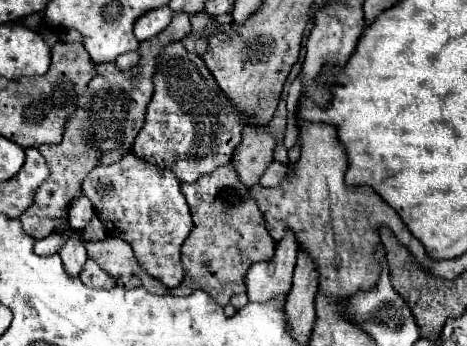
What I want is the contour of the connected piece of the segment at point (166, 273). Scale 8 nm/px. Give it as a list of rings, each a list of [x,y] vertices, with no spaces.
[[[128,151],[122,155],[122,161],[94,167],[94,171],[84,177],[82,193],[94,203],[106,233],[126,239],[140,265],[152,277],[172,289],[182,283],[184,267],[180,263],[180,247],[192,229],[192,219],[180,183],[170,169],[150,165]]]

